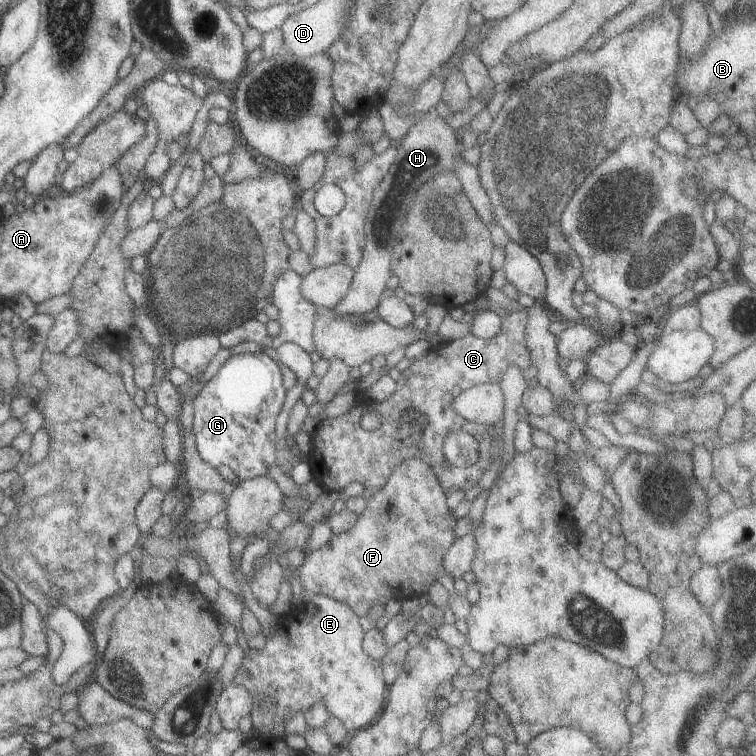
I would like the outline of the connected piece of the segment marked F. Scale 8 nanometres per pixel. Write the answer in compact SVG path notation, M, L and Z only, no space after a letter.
M409 457L405 461L400 462L397 466L394 466L385 484L383 484L381 488L374 490L371 496L367 498L366 507L363 509L363 512L356 515L356 521L349 530L339 533L338 535L332 535L330 540L320 549L315 549L306 553L302 564L297 568L287 568L287 570L283 570L283 576L287 580L291 580L292 583L299 582L299 586L311 595L325 595L337 602L344 602L358 617L365 616L374 602L385 604L390 598L400 598L401 596L404 598L411 598L411 596L420 596L426 592L426 588L435 581L437 572L443 571L440 562L443 553L455 540L454 534L452 533L455 521L456 519L453 517L452 511L447 508L445 492L438 483L431 467L420 458Z

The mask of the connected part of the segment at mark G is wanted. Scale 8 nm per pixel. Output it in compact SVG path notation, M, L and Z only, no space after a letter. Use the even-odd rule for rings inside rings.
M255 351L230 357L192 399L192 430L201 460L217 468L224 464L240 481L265 475L275 462L273 434L286 390L274 359Z

